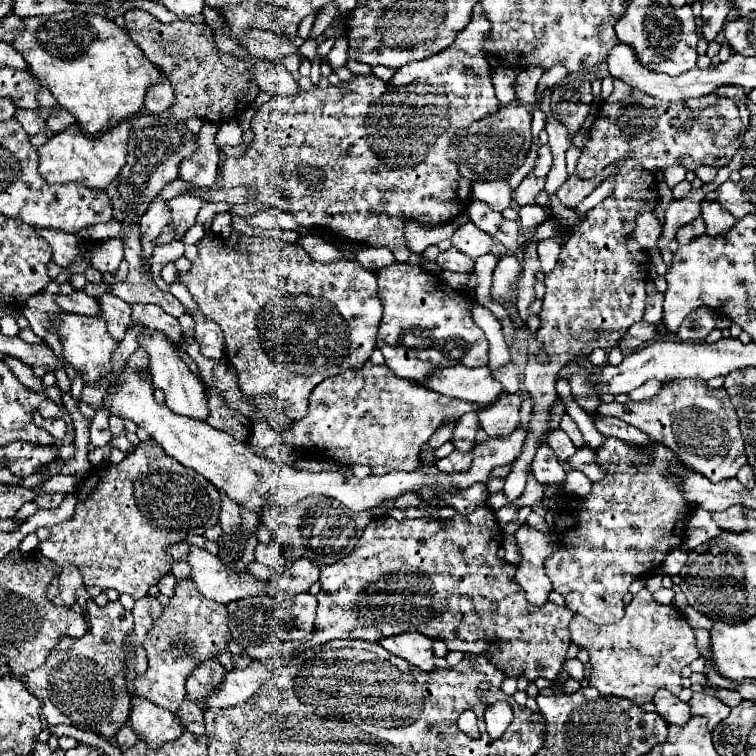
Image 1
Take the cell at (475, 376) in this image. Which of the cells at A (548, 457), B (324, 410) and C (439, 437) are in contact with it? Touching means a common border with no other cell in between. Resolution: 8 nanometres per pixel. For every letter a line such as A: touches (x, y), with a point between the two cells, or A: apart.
A: apart
B: touches (450, 396)
C: apart

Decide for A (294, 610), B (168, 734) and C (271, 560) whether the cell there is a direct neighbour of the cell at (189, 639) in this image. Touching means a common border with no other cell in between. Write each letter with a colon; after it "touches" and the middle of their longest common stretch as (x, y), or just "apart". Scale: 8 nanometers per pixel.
A: touches (228, 622)
B: touches (155, 703)
C: apart

